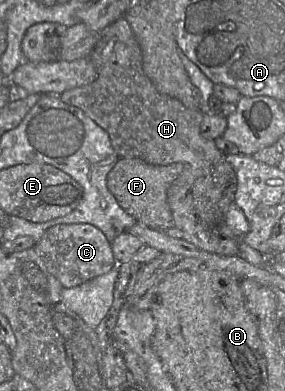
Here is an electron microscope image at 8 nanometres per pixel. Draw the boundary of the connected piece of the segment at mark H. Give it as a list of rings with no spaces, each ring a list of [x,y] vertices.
[[[124,16],[115,20],[98,35],[97,42],[90,54],[90,59],[96,68],[97,78],[89,85],[63,92],[61,95],[59,95],[61,100],[67,105],[81,109],[89,118],[91,118],[96,124],[103,128],[108,133],[112,147],[119,158],[138,158],[152,165],[170,165],[172,163],[185,164],[181,174],[172,182],[167,190],[167,202],[172,211],[174,226],[183,232],[183,239],[185,241],[192,243],[203,251],[215,253],[221,256],[239,255],[239,245],[242,242],[244,235],[234,233],[234,231],[230,229],[230,226],[228,225],[228,212],[231,204],[235,201],[235,195],[238,187],[238,178],[232,164],[228,161],[228,156],[218,149],[215,141],[209,140],[202,135],[202,121],[204,114],[207,112],[203,112],[201,110],[192,110],[186,107],[178,99],[162,94],[156,89],[151,80],[144,73],[143,54],[141,48],[127,19]]]

